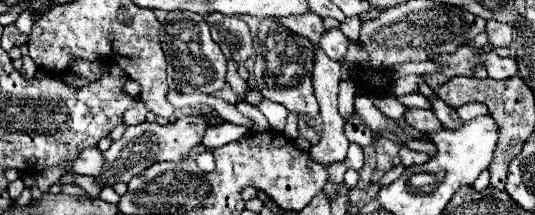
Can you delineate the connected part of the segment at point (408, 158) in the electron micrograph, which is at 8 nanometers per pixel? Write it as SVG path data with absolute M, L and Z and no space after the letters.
M402 145L402 149L400 149L400 159L402 159L402 163L404 163L406 167L410 167L410 165L418 165L418 163L424 163L424 161L428 161L430 157L428 157L428 155L424 155L424 153L416 153L416 151L410 151L406 145Z

